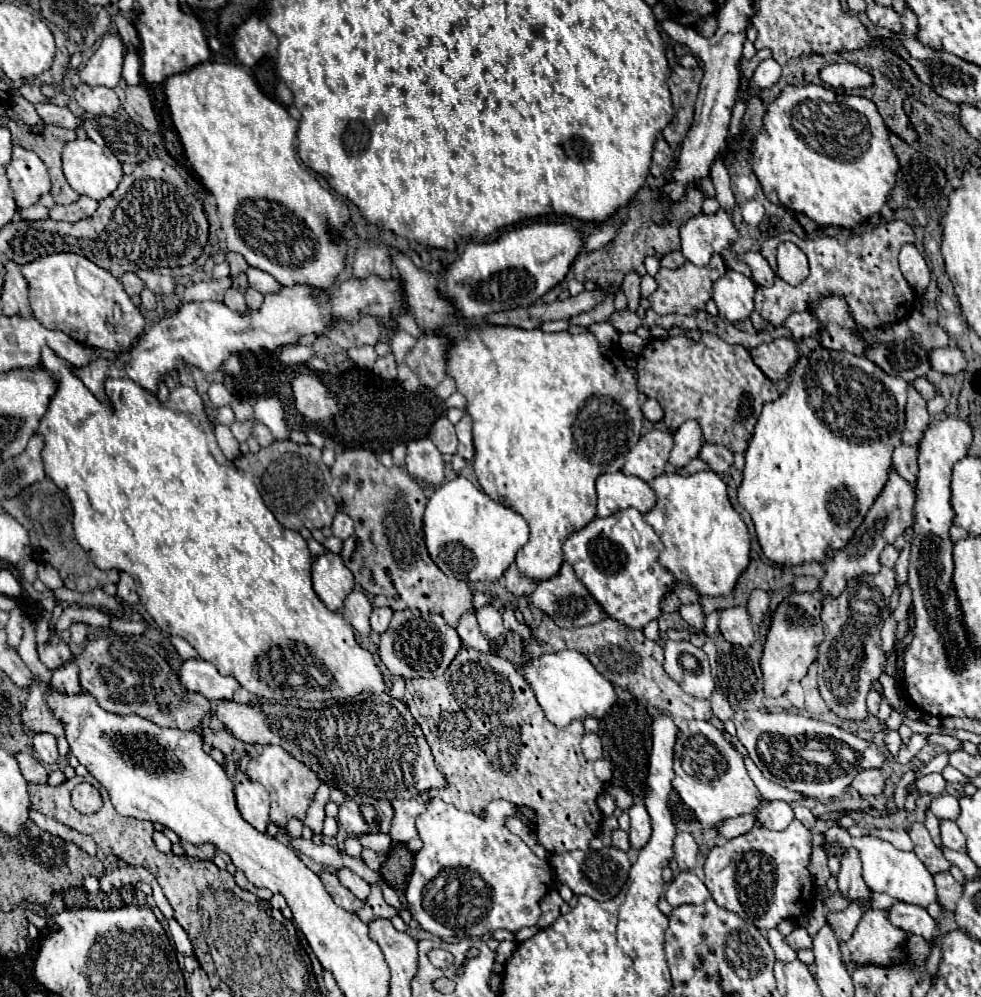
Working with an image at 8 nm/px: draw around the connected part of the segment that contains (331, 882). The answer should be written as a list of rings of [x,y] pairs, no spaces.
[[[322,871],[322,873],[320,873],[320,879],[322,879],[322,883],[328,887],[328,893],[332,895],[332,899],[334,899],[342,909],[356,913],[356,911],[360,911],[360,909],[364,907],[364,901],[358,899],[352,891],[348,891],[348,889],[338,881],[338,877],[336,877],[334,873]]]

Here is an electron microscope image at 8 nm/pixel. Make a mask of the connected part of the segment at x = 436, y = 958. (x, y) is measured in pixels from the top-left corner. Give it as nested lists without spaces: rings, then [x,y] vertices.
[[[432,949],[430,953],[428,953],[428,957],[430,957],[430,961],[432,961],[432,965],[436,965],[436,967],[450,967],[452,965],[452,961],[454,961],[454,957],[452,957],[452,953],[448,953],[446,949]]]

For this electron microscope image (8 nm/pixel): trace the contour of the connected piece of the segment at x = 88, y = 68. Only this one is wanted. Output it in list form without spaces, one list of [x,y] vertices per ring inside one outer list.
[[[106,33],[96,53],[78,71],[80,81],[88,83],[90,87],[94,85],[116,87],[122,79],[122,59],[124,59],[124,43],[120,35]]]

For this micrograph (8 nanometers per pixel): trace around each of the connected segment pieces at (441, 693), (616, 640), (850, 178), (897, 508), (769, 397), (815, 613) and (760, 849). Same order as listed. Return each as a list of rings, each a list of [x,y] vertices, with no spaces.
[[[462,645],[444,675],[406,681],[406,705],[424,731],[436,765],[448,783],[448,789],[430,789],[426,791],[426,797],[438,797],[444,803],[452,803],[456,809],[478,817],[484,815],[490,801],[504,799],[512,805],[534,811],[534,831],[538,843],[546,851],[566,853],[574,849],[588,849],[590,839],[600,831],[602,811],[596,807],[596,797],[612,779],[612,765],[606,759],[588,761],[582,755],[582,721],[572,721],[568,727],[558,729],[546,719],[528,681],[510,661],[494,653],[480,655],[480,651]]]
[[[546,613],[542,615],[542,621],[536,627],[530,627],[534,641],[528,645],[530,657],[538,659],[546,653],[558,653],[564,649],[574,649],[582,653],[596,671],[608,679],[612,685],[618,685],[622,689],[628,689],[636,699],[650,703],[652,707],[678,717],[678,719],[704,719],[710,721],[712,707],[708,699],[696,699],[686,695],[676,681],[672,681],[666,671],[662,669],[662,647],[656,641],[650,641],[642,635],[638,629],[630,629],[624,623],[616,619],[604,619],[596,625],[586,627],[574,627],[574,629],[562,629],[558,627]]]
[[[804,85],[804,87],[784,87],[784,91],[780,93],[780,97],[768,107],[766,115],[764,115],[764,127],[762,131],[756,135],[754,139],[754,151],[752,151],[752,169],[762,185],[764,195],[776,203],[776,205],[784,205],[786,209],[792,209],[796,213],[804,213],[810,219],[814,219],[818,225],[832,225],[832,227],[856,227],[858,223],[862,223],[866,217],[880,213],[882,205],[890,199],[890,191],[896,185],[896,171],[898,171],[898,159],[890,147],[888,141],[888,127],[882,123],[882,117],[876,109],[876,105],[866,99],[866,97],[854,97],[854,95],[846,95],[846,93],[838,93],[834,89],[826,89],[822,85]]]
[[[892,467],[882,493],[878,495],[878,499],[870,507],[868,515],[864,517],[864,523],[856,529],[856,535],[852,537],[852,541],[842,551],[828,553],[830,561],[824,563],[826,577],[822,579],[822,595],[840,595],[840,591],[844,591],[848,579],[862,575],[862,573],[874,575],[876,571],[880,571],[880,561],[878,561],[880,551],[888,543],[894,543],[894,539],[898,535],[902,535],[912,525],[912,517],[914,517],[914,489]]]
[[[706,333],[700,343],[680,337],[650,339],[638,357],[638,389],[656,399],[664,409],[664,425],[674,433],[684,421],[694,419],[702,429],[702,441],[724,445],[732,453],[744,453],[760,417],[762,405],[780,397],[774,383],[756,367],[750,351],[728,345],[718,335]]]
[[[792,593],[786,597],[774,617],[772,627],[766,637],[764,655],[762,655],[762,673],[764,673],[764,691],[770,697],[780,697],[790,681],[800,681],[808,667],[816,661],[818,645],[824,639],[824,629],[820,621],[820,599],[812,593]]]
[[[798,819],[784,831],[754,827],[746,835],[710,849],[704,861],[704,883],[722,909],[738,913],[758,929],[772,929],[784,919],[798,919],[814,903],[814,883],[808,871],[810,851],[810,831]]]

